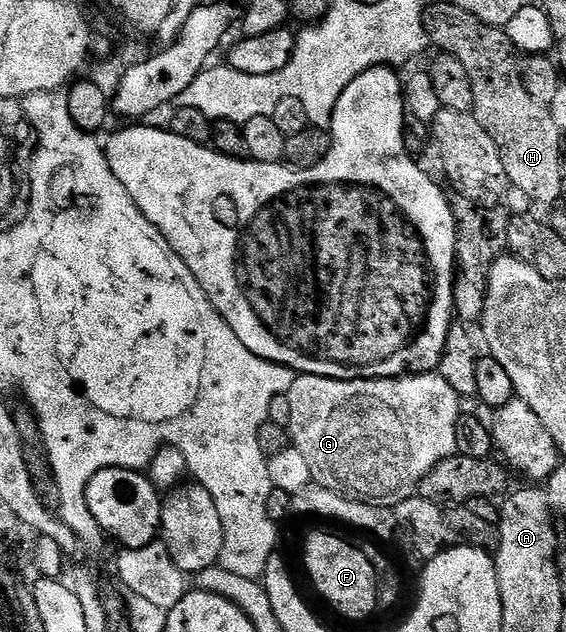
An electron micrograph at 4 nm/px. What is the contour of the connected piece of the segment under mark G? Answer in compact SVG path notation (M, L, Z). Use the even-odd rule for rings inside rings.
M437 371L431 373L411 372L409 375L391 375L389 377L365 377L363 381L337 381L331 377L308 377L305 375L295 376L289 393L285 394L290 404L289 444L308 463L310 480L313 484L322 485L328 491L336 491L343 497L353 497L355 501L366 501L376 507L388 507L394 510L397 505L404 503L404 499L415 496L418 485L444 459L455 456L458 453L456 443L456 423L460 416L458 402L460 396L445 382L445 379Z

